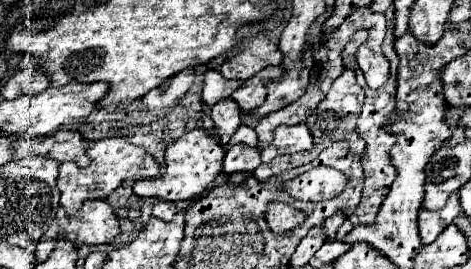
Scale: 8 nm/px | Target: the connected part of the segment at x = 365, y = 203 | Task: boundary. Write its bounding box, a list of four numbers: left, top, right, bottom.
[343,29,401,225]

